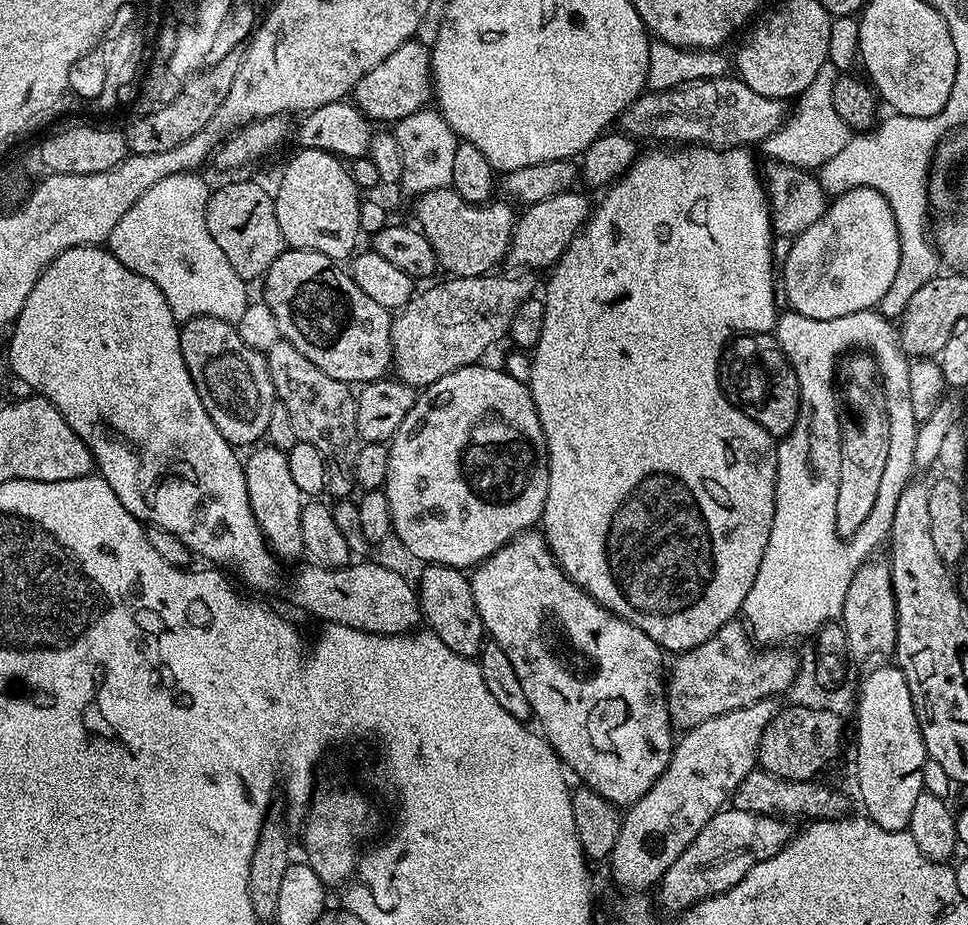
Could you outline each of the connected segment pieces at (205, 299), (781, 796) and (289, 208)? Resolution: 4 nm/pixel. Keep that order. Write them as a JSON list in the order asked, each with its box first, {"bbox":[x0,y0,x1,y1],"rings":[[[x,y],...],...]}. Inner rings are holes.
[{"bbox":[106,172,250,322],"rings":[[[181,172],[179,176],[162,178],[157,184],[150,186],[150,190],[146,190],[146,194],[142,194],[142,198],[138,198],[138,202],[134,202],[134,206],[126,210],[126,214],[122,214],[118,226],[114,226],[106,241],[108,251],[114,254],[114,258],[118,258],[118,262],[122,262],[122,266],[142,274],[142,278],[150,278],[150,282],[154,282],[154,286],[162,290],[166,302],[180,322],[195,316],[237,322],[250,303],[249,285],[238,274],[234,274],[234,266],[230,266],[218,242],[210,238],[210,230],[206,230],[209,195],[210,187],[200,174]]]},{"bbox":[730,770,848,822],"rings":[[[754,770],[738,786],[730,804],[737,813],[752,812],[755,816],[779,816],[789,822],[841,819],[847,813],[844,812],[848,808],[847,798],[838,789],[827,788],[820,783],[810,780],[787,780],[763,770]]]},{"bbox":[274,148,362,262],"rings":[[[300,148],[297,153],[285,166],[284,173],[280,176],[280,185],[274,188],[278,226],[284,235],[284,243],[293,248],[305,248],[318,254],[326,254],[337,262],[344,262],[344,259],[347,261],[357,251],[356,239],[361,239],[362,236],[358,222],[361,189],[356,187],[352,173],[341,157],[317,148]]]}]

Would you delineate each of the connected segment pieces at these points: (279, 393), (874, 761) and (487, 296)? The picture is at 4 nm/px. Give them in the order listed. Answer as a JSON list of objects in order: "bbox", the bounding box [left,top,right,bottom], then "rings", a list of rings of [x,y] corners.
[{"bbox":[266,338,361,498],"rings":[[[280,338],[276,344],[270,346],[266,351],[268,369],[270,370],[270,382],[276,391],[276,398],[290,412],[290,419],[294,424],[294,434],[302,443],[309,443],[319,450],[327,464],[327,491],[331,491],[336,498],[348,498],[353,495],[356,488],[356,479],[354,478],[354,458],[356,450],[361,443],[358,434],[358,406],[356,405],[356,392],[349,385],[342,383],[340,380],[330,378],[306,354],[298,354],[294,345],[286,339]]]},{"bbox":[856,666,925,832],"rings":[[[895,666],[870,669],[869,672],[861,678],[860,693],[856,696],[856,780],[860,783],[860,800],[864,803],[865,808],[863,808],[863,811],[866,813],[868,819],[873,820],[878,826],[882,826],[882,830],[903,832],[907,829],[908,823],[910,822],[910,813],[914,810],[914,802],[918,798],[918,794],[924,791],[920,768],[924,764],[925,759],[924,739],[920,733],[918,718],[914,714],[914,702],[910,698],[910,686],[906,686],[906,678],[902,674],[902,670]]]},{"bbox":[392,270,538,390],"rings":[[[520,270],[515,273],[517,276],[496,276],[497,274],[489,274],[487,276],[452,276],[444,278],[441,284],[436,284],[433,288],[428,288],[425,292],[417,291],[407,308],[403,309],[392,321],[392,354],[394,357],[394,376],[395,379],[401,380],[403,384],[408,384],[417,390],[423,390],[429,384],[438,382],[438,378],[442,378],[446,374],[450,374],[459,368],[465,368],[467,364],[475,364],[481,359],[480,355],[491,346],[495,340],[504,340],[510,330],[510,322],[514,322],[514,314],[518,310],[518,306],[522,306],[522,302],[533,299],[538,292],[538,284],[536,288],[537,273],[532,270]]]}]

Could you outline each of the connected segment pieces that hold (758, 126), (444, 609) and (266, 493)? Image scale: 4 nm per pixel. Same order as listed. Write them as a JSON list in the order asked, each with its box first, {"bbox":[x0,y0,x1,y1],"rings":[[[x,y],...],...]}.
[{"bbox":[619,74,786,150],"rings":[[[732,74],[695,80],[664,92],[645,91],[620,115],[619,131],[637,142],[673,140],[676,146],[707,146],[744,150],[774,134],[786,119],[783,99],[756,94]]]},{"bbox":[418,564,486,658],"rings":[[[428,564],[418,581],[418,595],[423,619],[428,620],[427,627],[454,654],[469,658],[479,657],[486,643],[484,623],[478,614],[478,606],[474,606],[471,579],[461,569],[451,568],[445,564]]]},{"bbox":[243,446,306,561],"rings":[[[256,446],[243,461],[246,490],[250,498],[250,510],[254,510],[254,518],[262,530],[277,561],[296,560],[305,555],[302,542],[302,510],[306,503],[306,496],[300,492],[297,483],[290,474],[288,453],[271,446]]]}]

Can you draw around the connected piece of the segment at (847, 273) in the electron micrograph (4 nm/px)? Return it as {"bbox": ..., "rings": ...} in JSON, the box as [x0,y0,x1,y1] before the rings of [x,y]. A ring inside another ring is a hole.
{"bbox":[782,188,899,320],"rings":[[[868,188],[850,189],[846,193],[835,197],[827,205],[825,212],[812,226],[805,232],[797,235],[791,241],[792,244],[788,248],[788,253],[784,256],[784,288],[782,284],[782,296],[788,299],[787,307],[793,312],[802,314],[806,318],[814,318],[815,320],[829,320],[830,318],[846,318],[846,314],[858,314],[859,312],[867,312],[875,309],[879,305],[886,290],[889,289],[890,284],[894,280],[894,274],[898,271],[899,264],[899,234],[898,227],[895,225],[894,214],[888,205],[886,198],[878,192],[878,190]]]}

